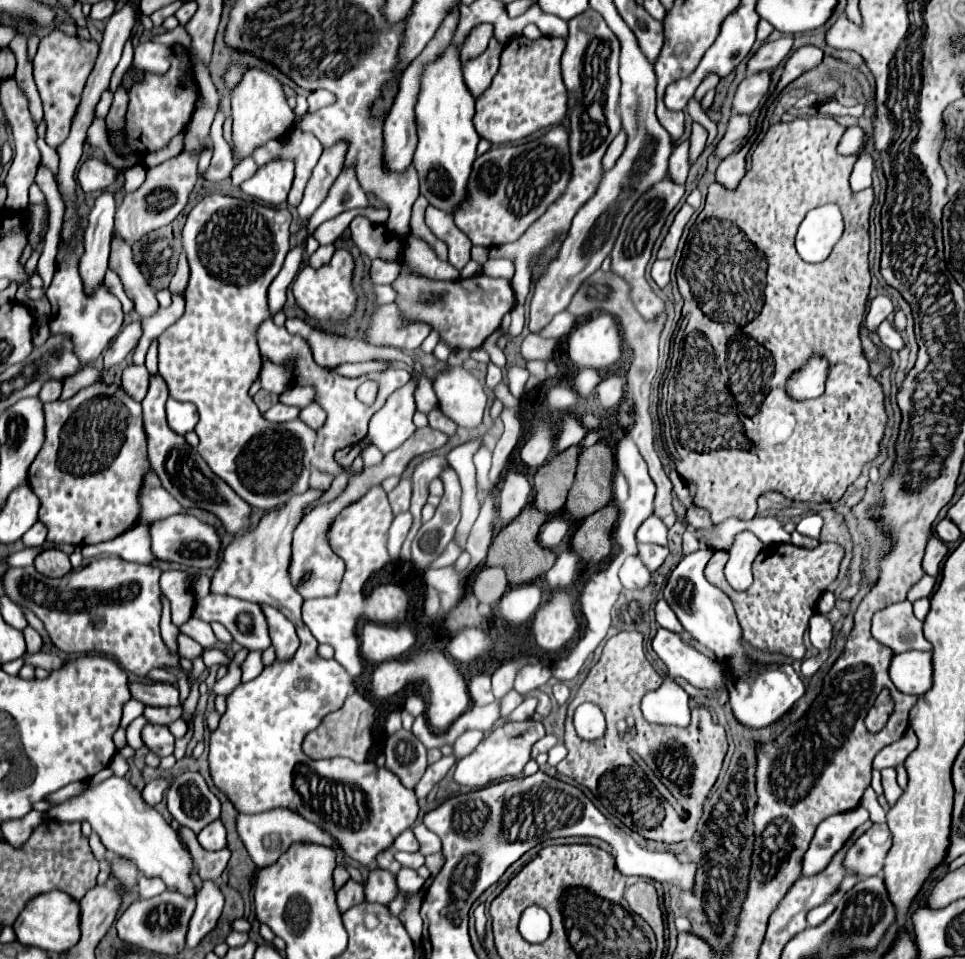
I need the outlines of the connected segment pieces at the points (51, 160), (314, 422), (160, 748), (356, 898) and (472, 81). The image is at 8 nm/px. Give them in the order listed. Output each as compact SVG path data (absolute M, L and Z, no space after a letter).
M38 137L36 141L41 153L41 161L44 166L48 167L56 180L58 173L59 157L54 149L47 145L44 139Z
M312 403L312 405L308 405L308 407L304 407L304 409L300 411L300 419L302 419L306 425L310 425L314 431L318 431L318 429L324 425L326 413L322 411L322 407L320 407L318 403Z
M148 723L142 729L142 739L148 745L148 749L158 753L160 757L172 755L172 751L174 751L174 735L170 733L170 729L166 725Z
M352 879L336 893L336 903L340 913L348 911L348 907L354 907L354 903L362 903L362 901L364 901L364 887Z
M492 37L490 43L488 43L488 47L478 57L468 59L462 65L466 85L468 85L468 89L472 91L474 97L482 95L490 87L494 75L498 73L498 59L500 59L502 47L504 45L496 37Z

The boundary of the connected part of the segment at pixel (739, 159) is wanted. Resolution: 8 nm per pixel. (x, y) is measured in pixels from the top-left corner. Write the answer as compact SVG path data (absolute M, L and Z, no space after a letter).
M744 145L738 153L726 157L714 173L716 183L720 183L724 189L736 189L740 179L746 173L746 155L748 155L748 151L750 151L750 145Z

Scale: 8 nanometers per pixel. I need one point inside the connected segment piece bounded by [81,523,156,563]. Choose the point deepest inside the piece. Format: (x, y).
(134, 545)

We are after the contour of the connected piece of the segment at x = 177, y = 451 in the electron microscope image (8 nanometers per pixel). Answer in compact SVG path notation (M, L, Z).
M150 375L148 395L142 401L144 429L148 433L148 457L150 457L152 469L160 477L162 487L166 491L170 491L170 495L184 509L200 507L200 509L212 511L222 521L222 525L226 527L228 533L232 533L232 535L242 533L244 529L248 529L248 523L250 523L250 505L244 503L244 499L240 499L218 475L214 475L210 471L210 467L204 463L200 453L194 447L190 447L182 435L174 433L168 427L166 411L164 411L166 399L168 399L168 387L166 387L164 379L160 379L160 375Z

